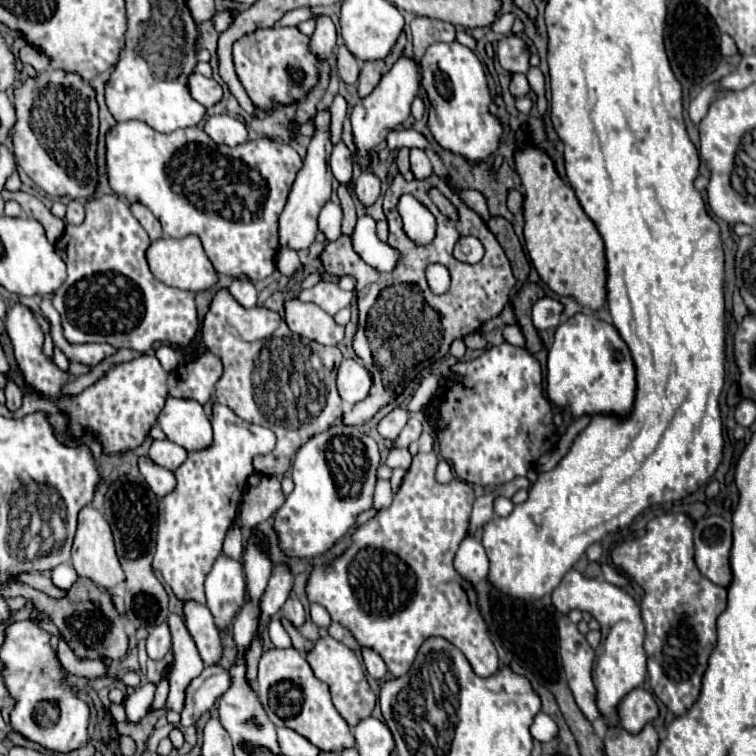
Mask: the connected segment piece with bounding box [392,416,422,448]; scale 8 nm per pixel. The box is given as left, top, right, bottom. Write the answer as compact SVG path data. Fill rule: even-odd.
M410 416L408 424L400 432L400 436L392 442L392 448L408 448L408 444L412 444L414 440L418 440L420 434L422 434L422 422L420 422L420 418L418 416Z

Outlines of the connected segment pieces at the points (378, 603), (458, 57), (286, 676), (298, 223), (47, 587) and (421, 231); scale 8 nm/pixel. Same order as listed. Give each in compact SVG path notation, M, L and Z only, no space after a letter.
M416 454L412 466L392 500L392 506L380 510L372 520L362 524L354 534L350 546L344 554L336 556L324 572L312 572L306 582L306 598L310 604L320 604L328 610L330 618L352 632L360 646L376 650L390 674L394 678L406 674L418 646L428 636L444 636L458 646L478 676L490 676L498 670L498 654L488 638L488 628L484 616L478 608L478 598L474 586L466 582L454 570L454 554L462 538L466 538L468 518L474 502L474 492L470 484L462 480L452 480L450 484L438 484L434 470L438 464L438 454Z
M436 42L422 58L422 88L430 100L428 126L436 142L470 162L486 160L500 142L502 126L488 114L490 90L476 54L458 42Z
M272 648L262 654L258 664L258 692L260 702L274 726L292 728L322 752L340 754L342 750L354 746L352 730L346 720L336 712L330 700L328 686L312 674L310 664L304 656L300 656L296 648Z
M320 110L314 116L314 136L308 146L308 154L304 158L304 166L298 172L298 178L292 186L292 192L288 196L288 204L284 206L278 222L278 244L288 246L292 250L308 248L318 232L318 210L330 200L332 192L332 170L330 170L330 152L332 152L332 140L330 140L330 110Z
M30 572L30 574L20 574L20 582L30 584L32 588L36 588L36 590L48 594L50 598L64 598L64 596L68 594L66 590L56 588L54 582L52 582L48 576L44 576L44 574L32 574L32 572Z
M409 194L400 197L397 208L404 232L414 242L414 246L428 246L436 236L436 218L432 212L418 198Z

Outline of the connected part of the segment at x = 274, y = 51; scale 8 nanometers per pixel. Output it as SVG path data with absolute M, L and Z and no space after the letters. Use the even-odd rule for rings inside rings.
M274 26L248 34L234 44L234 66L246 94L258 110L272 110L276 102L284 106L300 102L312 92L320 76L320 60L310 50L310 36L298 28Z

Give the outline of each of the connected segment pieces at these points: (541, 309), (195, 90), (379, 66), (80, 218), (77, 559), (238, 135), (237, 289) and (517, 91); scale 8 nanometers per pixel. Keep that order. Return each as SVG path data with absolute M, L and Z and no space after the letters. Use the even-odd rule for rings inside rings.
M540 298L532 308L532 320L538 330L554 330L560 326L560 314L564 312L564 304L554 298Z
M192 72L186 80L186 86L188 86L188 92L194 100L198 100L200 104L204 104L206 108L214 106L220 98L222 98L222 88L212 80L212 78L206 78L198 72Z
M402 34L402 36L398 38L398 46L392 50L392 54L390 54L386 60L382 60L382 62L366 62L366 64L362 66L362 70L360 70L360 80L358 80L358 96L360 96L360 98L366 98L366 96L380 84L382 76L384 76L386 72L390 72L392 64L404 54L402 42L406 42L406 34Z
M70 200L66 208L66 222L68 224L82 224L84 222L84 204L80 200Z
M84 506L78 514L78 530L74 536L74 546L72 546L72 564L78 576L92 580L100 588L112 590L124 582L124 572L120 568L120 562L114 550L112 530L108 522L104 520L104 516L94 506Z
M214 114L206 120L204 132L216 142L226 146L238 146L248 140L248 132L244 122L228 116L228 114Z
M236 278L236 280L232 280L232 284L228 286L228 290L230 290L230 294L232 294L244 308L256 306L258 292L256 292L254 284L252 284L248 278Z
M514 74L512 76L512 80L510 80L510 92L516 98L522 98L522 96L526 96L530 92L530 84L528 84L528 80L526 80L524 74Z

